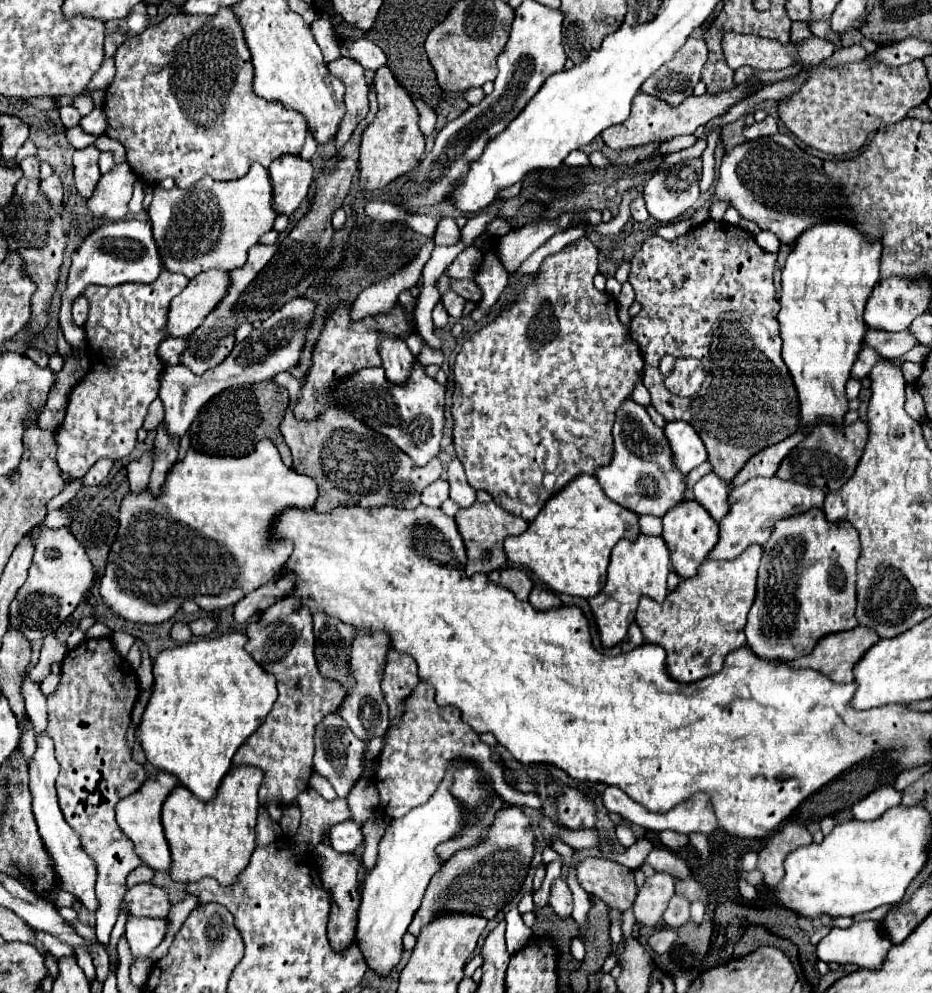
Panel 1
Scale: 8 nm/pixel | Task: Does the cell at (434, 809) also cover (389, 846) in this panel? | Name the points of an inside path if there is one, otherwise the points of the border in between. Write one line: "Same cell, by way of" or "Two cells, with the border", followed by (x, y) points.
Same cell, by way of (414, 842), (388, 852)

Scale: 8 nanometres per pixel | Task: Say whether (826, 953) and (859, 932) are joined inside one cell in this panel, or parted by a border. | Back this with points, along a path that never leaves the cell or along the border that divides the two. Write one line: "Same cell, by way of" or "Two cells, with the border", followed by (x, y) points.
Same cell, by way of (842, 945)

